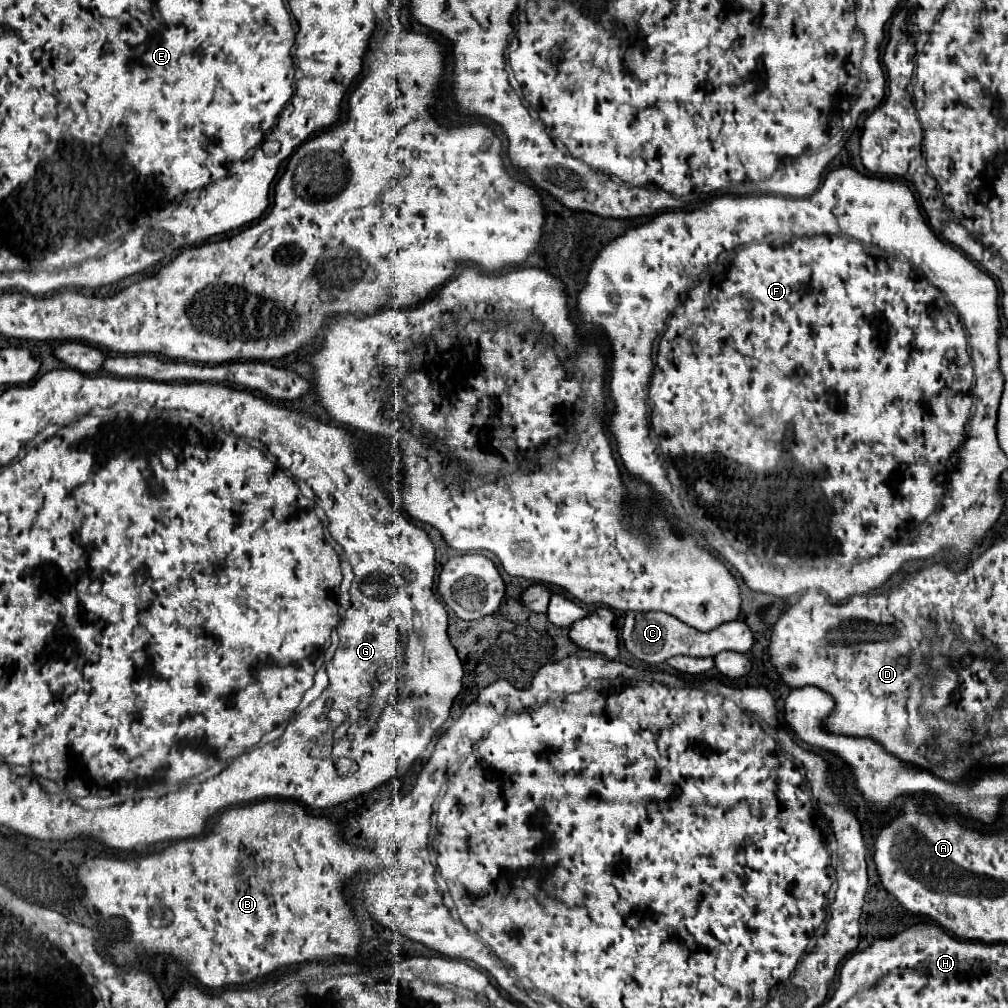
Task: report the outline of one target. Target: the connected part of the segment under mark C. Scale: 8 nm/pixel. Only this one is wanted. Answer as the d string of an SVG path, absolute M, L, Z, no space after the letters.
M632 610L626 612L622 640L632 656L636 656L638 660L644 660L648 664L662 664L676 654L716 656L724 650L748 652L754 644L752 630L748 628L748 624L744 620L732 620L732 622L726 622L726 624L714 628L712 632L700 632L666 612L632 612Z

